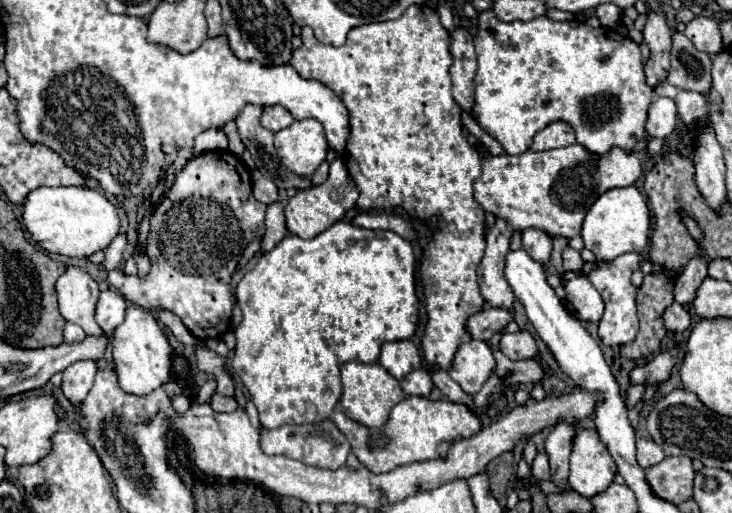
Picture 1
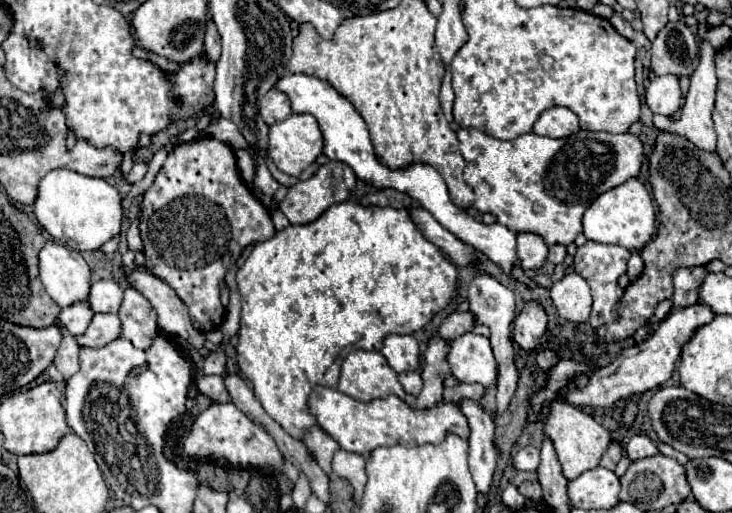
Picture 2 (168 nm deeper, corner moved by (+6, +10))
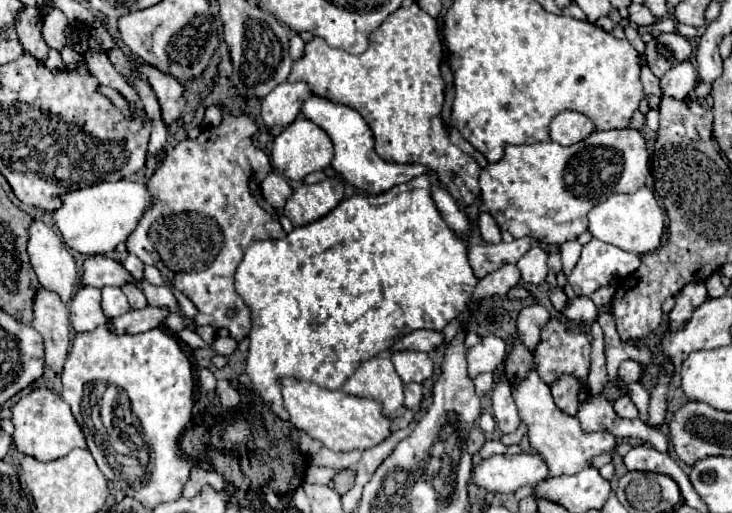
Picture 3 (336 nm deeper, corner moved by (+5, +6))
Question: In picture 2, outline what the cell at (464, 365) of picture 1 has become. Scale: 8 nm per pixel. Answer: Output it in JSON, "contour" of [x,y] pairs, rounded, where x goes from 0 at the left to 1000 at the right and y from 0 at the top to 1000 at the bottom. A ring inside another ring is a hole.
{"contour":[[[638,647],[616,667],[613,713],[616,729],[627,745],[671,752],[679,737],[679,706],[673,698],[668,659],[646,647]]]}

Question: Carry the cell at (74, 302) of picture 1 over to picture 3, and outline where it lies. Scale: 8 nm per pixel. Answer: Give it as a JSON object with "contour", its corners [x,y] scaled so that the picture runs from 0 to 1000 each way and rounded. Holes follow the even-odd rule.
{"contour":[[[44,429],[38,448],[38,499],[52,550],[96,589],[107,550],[107,519],[85,464],[55,429]]]}

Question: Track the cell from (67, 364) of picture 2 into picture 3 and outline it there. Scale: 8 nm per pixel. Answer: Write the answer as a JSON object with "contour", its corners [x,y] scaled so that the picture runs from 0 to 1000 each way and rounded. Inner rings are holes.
{"contour":[[[55,558],[46,573],[44,639],[60,659],[60,706],[82,729],[96,682],[96,624],[93,593],[71,565]]]}

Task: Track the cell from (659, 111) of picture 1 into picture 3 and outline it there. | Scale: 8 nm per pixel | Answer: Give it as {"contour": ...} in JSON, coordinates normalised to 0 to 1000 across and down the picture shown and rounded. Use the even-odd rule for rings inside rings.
{"contour":[[[934,117],[923,129],[918,129],[907,148],[904,148],[904,183],[918,187],[918,191],[937,191],[954,160],[954,140],[951,129],[943,117]]]}

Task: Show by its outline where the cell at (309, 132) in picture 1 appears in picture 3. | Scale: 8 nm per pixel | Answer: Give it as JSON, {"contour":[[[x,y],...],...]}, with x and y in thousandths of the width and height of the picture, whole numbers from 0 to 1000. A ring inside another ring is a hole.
{"contour":[[[407,230],[404,238],[399,238],[396,246],[391,246],[374,269],[372,320],[393,351],[413,355],[421,339],[445,331],[451,324],[451,312],[454,312],[454,273],[448,269],[448,261],[443,261],[443,253],[437,253],[437,246],[432,246],[429,238],[421,238],[418,230]]]}

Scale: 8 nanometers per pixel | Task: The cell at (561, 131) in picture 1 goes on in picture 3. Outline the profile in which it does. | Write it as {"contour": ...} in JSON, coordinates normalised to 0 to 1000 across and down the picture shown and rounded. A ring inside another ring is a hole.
{"contour":[[[781,214],[765,218],[751,238],[751,269],[754,277],[762,277],[768,285],[781,285],[787,277],[795,277],[811,253],[814,246],[809,246],[809,234],[803,226]]]}

